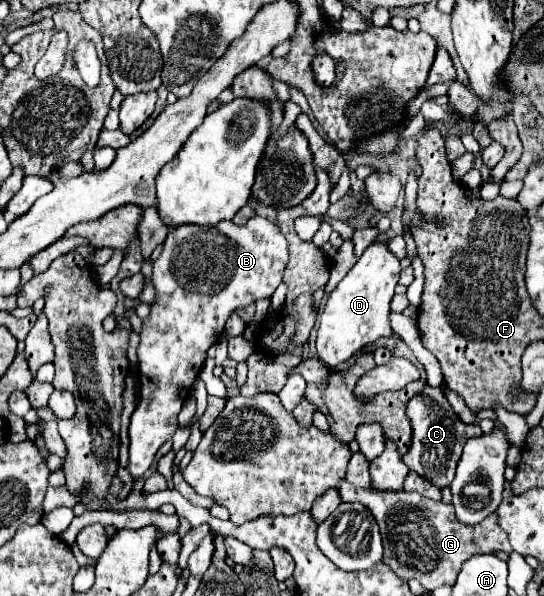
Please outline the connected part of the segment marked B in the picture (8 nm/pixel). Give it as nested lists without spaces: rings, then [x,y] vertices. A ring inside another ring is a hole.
[[[252,217],[246,225],[234,225],[232,221],[220,221],[216,227],[200,227],[200,225],[180,225],[180,227],[174,227],[170,229],[166,241],[164,241],[164,249],[160,253],[160,257],[154,261],[154,275],[152,275],[152,283],[154,283],[154,289],[156,289],[156,299],[152,303],[152,311],[148,315],[148,319],[142,321],[142,333],[140,333],[140,345],[138,345],[138,371],[142,373],[142,379],[140,379],[140,401],[136,405],[136,411],[132,413],[132,419],[130,419],[130,473],[132,477],[142,477],[142,473],[152,465],[154,461],[154,455],[156,451],[160,449],[160,445],[164,445],[166,441],[172,439],[174,431],[178,429],[178,413],[182,409],[182,403],[184,399],[190,395],[190,387],[194,383],[194,379],[200,375],[200,367],[206,359],[206,349],[210,345],[214,345],[222,335],[224,335],[224,323],[226,319],[230,317],[232,311],[236,311],[238,307],[246,307],[248,303],[252,301],[258,301],[262,297],[270,297],[276,287],[282,283],[282,273],[286,269],[286,263],[288,263],[288,243],[284,239],[284,235],[280,233],[280,229],[270,223],[268,219],[264,217]]]

